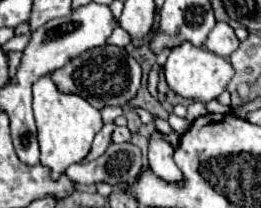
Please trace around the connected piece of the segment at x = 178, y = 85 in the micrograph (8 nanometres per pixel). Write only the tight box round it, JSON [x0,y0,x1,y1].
[163,41,233,101]

